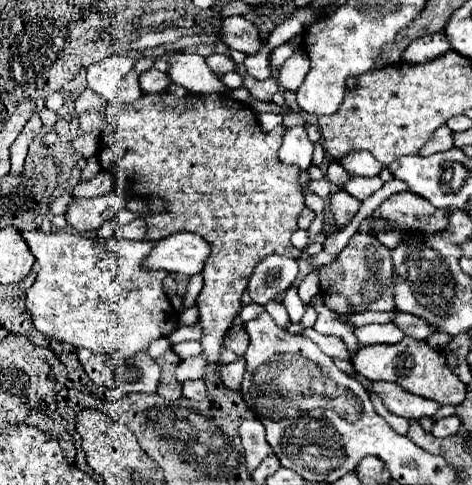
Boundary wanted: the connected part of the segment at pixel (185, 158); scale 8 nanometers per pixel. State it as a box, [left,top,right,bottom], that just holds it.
[79,93,305,367]

